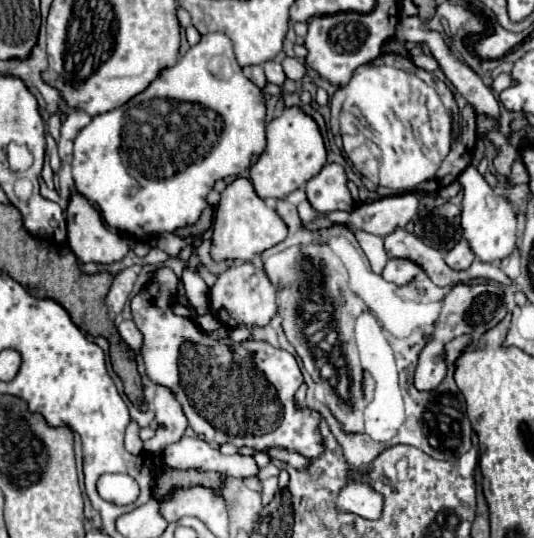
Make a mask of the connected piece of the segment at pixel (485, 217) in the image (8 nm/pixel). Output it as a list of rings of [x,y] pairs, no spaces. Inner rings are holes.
[[[467,166],[461,172],[459,184],[465,190],[463,210],[461,210],[461,230],[471,252],[481,262],[507,258],[517,244],[517,214],[513,212],[511,204],[493,192],[493,188],[483,180],[483,176],[475,170],[475,166]]]

